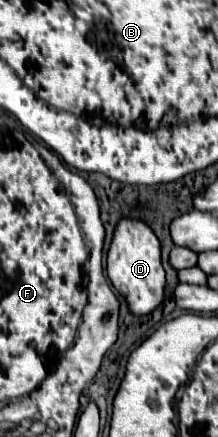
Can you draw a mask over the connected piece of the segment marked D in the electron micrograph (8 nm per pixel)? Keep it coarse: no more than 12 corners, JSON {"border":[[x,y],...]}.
{"border":[[121,219],[107,275],[137,317],[165,301],[155,233]]}

